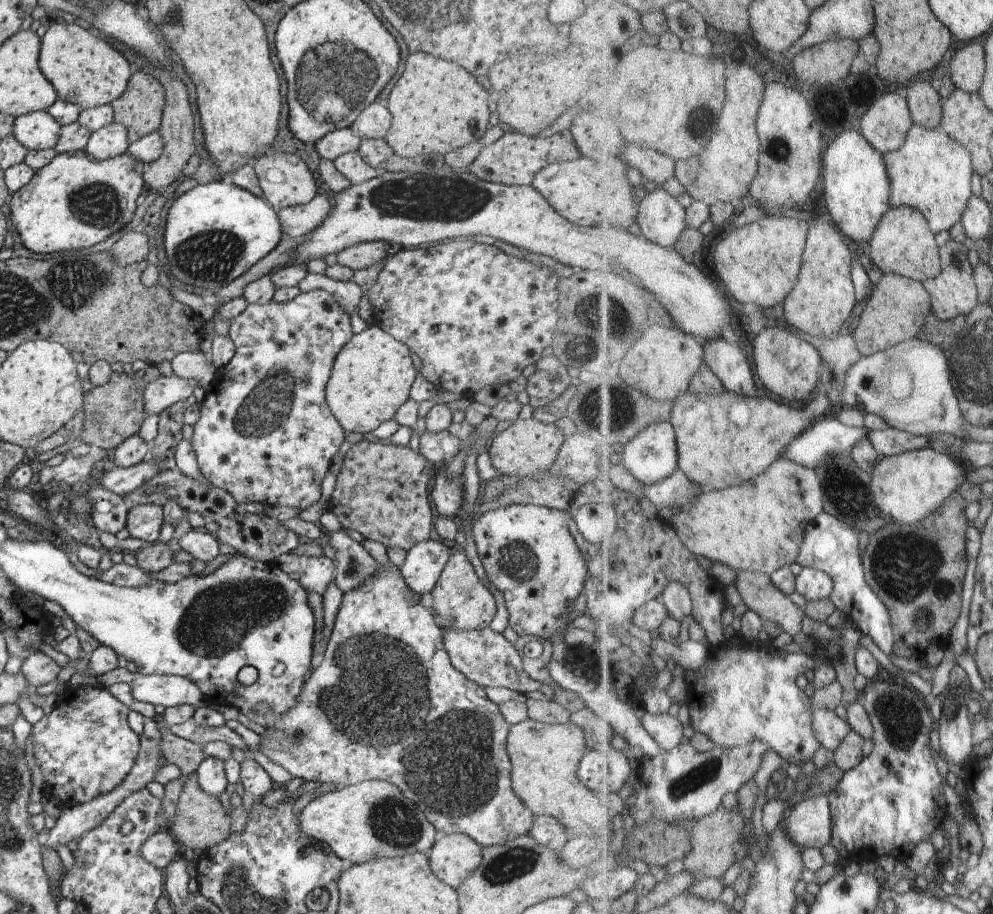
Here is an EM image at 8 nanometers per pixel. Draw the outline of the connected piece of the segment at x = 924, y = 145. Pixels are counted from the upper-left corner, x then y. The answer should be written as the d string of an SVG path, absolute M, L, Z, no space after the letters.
M915 123L908 144L894 152L886 155L888 168L894 182L894 194L892 195L892 204L894 207L908 205L916 207L929 216L934 232L944 232L952 230L958 222L963 222L965 212L970 206L970 200L974 198L974 176L977 168L975 167L975 153L973 153L965 144L956 140L951 134L945 132L943 128L931 129Z

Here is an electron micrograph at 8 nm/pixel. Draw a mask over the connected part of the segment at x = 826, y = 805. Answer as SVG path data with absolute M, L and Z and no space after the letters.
M830 795L810 797L789 808L781 827L802 848L824 848L834 838L833 812Z

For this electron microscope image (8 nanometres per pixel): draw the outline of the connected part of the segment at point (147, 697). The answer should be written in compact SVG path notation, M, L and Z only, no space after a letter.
M137 674L130 683L132 696L140 702L168 707L189 704L194 708L206 707L204 692L192 680L182 676L160 676Z

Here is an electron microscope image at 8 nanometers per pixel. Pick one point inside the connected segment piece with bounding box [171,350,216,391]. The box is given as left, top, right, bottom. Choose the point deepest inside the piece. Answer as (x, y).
(189, 365)

